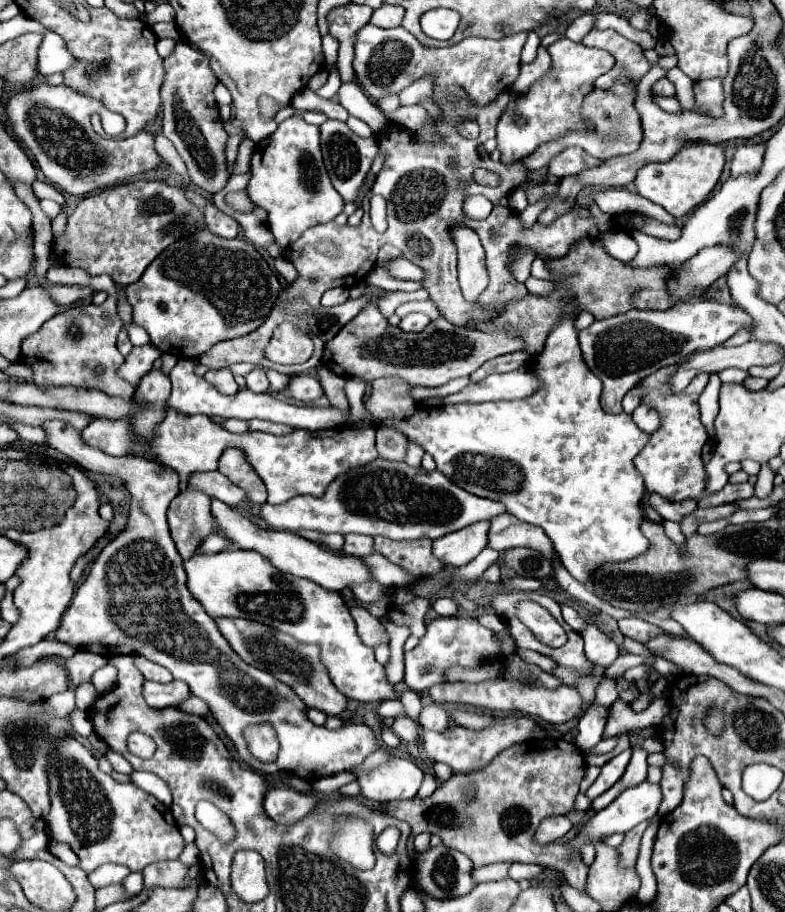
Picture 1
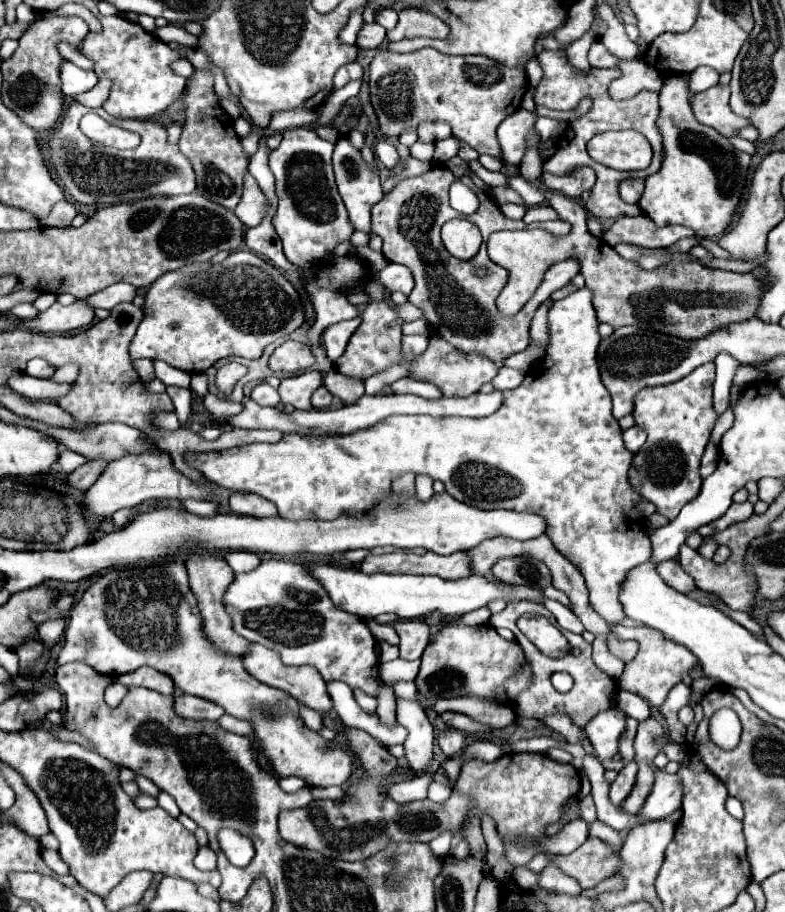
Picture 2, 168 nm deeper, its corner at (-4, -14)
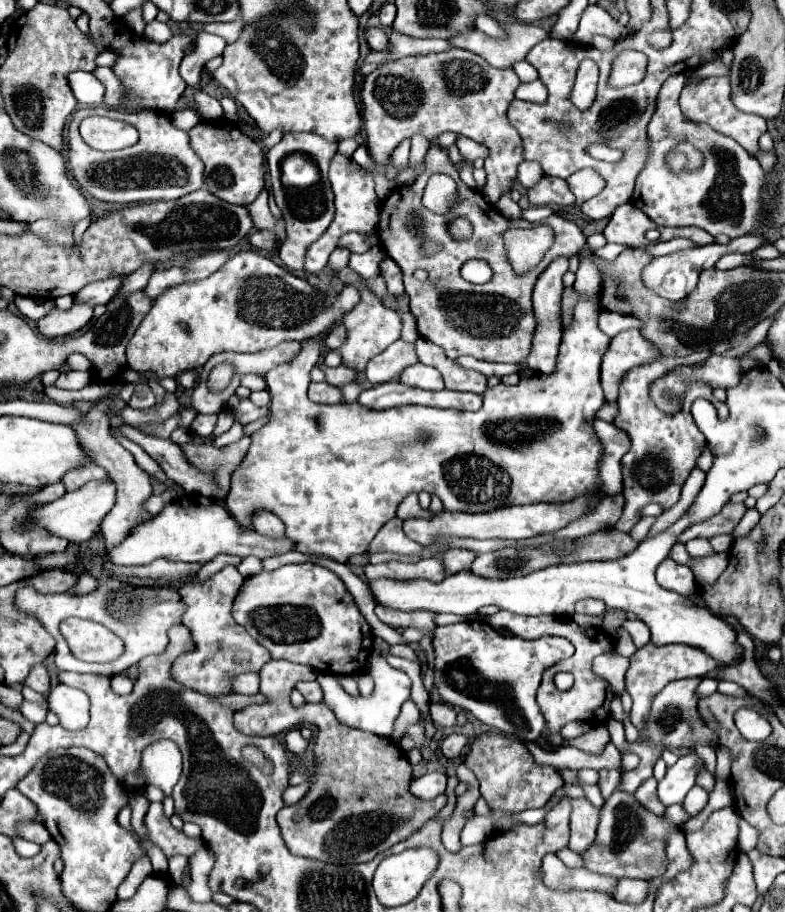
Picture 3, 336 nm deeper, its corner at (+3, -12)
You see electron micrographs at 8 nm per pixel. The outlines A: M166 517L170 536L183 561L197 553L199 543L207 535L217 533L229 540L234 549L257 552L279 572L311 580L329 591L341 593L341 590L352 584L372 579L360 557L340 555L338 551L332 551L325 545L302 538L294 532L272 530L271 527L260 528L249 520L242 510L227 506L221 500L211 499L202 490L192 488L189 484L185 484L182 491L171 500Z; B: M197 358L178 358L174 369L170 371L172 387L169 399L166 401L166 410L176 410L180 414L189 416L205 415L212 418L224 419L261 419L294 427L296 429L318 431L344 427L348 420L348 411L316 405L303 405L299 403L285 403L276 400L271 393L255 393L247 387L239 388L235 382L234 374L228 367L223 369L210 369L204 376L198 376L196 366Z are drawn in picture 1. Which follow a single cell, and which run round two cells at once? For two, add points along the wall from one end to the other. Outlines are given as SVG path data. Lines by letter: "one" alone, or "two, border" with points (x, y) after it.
A: two, border (211, 499), (209, 509), (215, 523), (214, 532)
B: two, border (204, 376), (225, 394), (233, 394), (240, 388)

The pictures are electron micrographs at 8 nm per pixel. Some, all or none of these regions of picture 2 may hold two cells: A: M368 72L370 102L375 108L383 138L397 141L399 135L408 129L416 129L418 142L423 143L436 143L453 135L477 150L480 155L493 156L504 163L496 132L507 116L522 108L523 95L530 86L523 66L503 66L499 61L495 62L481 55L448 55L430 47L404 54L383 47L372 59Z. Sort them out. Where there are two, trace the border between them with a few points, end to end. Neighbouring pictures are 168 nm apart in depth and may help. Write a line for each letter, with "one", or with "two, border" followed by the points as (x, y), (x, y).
A: two, border (416, 129), (425, 120), (441, 120), (450, 127), (452, 134)

